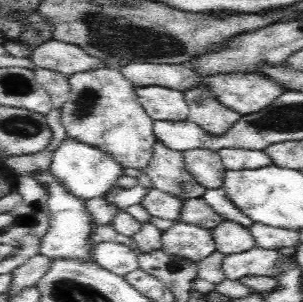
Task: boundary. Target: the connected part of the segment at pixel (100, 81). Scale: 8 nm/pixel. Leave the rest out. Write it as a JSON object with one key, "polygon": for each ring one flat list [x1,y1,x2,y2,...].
{"polygon":[[115,68,74,73,68,76,68,80,71,93,60,110,67,136,112,155,112,159,124,168,144,170,152,160,157,140,153,131,154,120,138,102,137,86]]}

